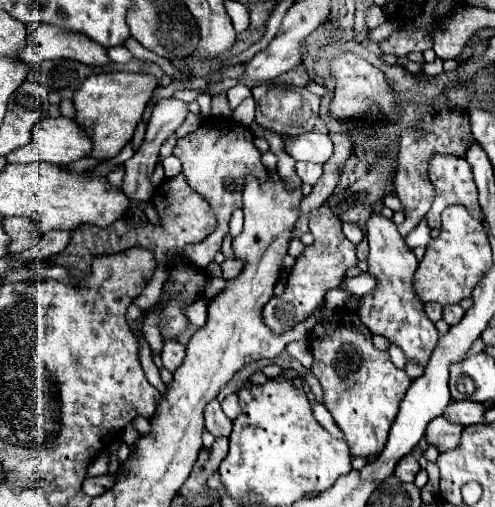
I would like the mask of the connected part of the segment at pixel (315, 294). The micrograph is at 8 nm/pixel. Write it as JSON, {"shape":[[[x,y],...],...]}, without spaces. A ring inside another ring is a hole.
{"shape":[[[320,206],[310,216],[310,232],[314,234],[314,244],[304,248],[304,252],[296,258],[296,264],[290,270],[286,290],[282,296],[272,296],[264,306],[264,322],[272,328],[272,332],[286,332],[294,324],[312,316],[322,304],[324,294],[332,288],[338,288],[344,280],[348,268],[356,266],[356,246],[342,234],[342,222],[330,212],[328,206]]]}

